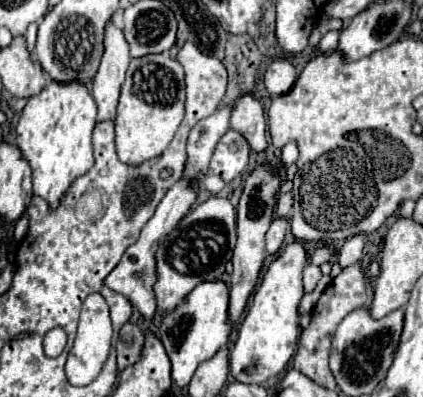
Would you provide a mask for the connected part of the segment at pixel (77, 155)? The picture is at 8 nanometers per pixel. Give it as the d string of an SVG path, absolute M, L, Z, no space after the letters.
M50 80L40 94L32 96L18 120L16 134L22 156L32 168L34 194L46 198L50 206L58 206L58 200L70 186L70 182L90 170L92 158L92 130L96 126L96 102L86 84L56 82Z

